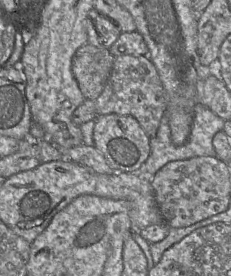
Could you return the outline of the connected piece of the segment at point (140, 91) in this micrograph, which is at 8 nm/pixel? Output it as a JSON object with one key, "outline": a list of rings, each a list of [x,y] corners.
{"outline":[[[121,55],[115,57],[107,83],[95,99],[96,114],[98,116],[107,114],[132,116],[139,122],[147,136],[153,138],[166,108],[166,92],[149,56]]]}

